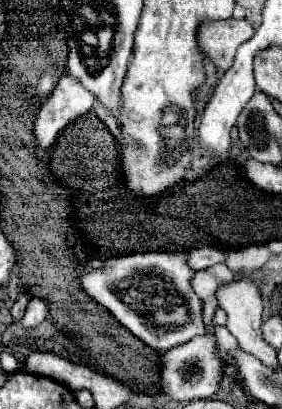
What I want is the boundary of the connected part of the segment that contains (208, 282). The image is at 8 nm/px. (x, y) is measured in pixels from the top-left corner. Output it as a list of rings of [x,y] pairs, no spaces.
[[[215,264],[209,266],[207,270],[197,270],[195,276],[191,278],[191,286],[195,290],[195,294],[199,294],[199,300],[203,302],[203,318],[205,318],[205,326],[211,328],[213,324],[213,312],[217,308],[217,300],[215,300],[215,290],[233,280],[233,272],[227,268],[227,264]]]

